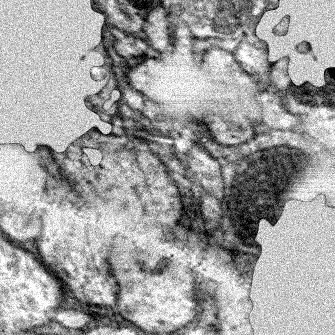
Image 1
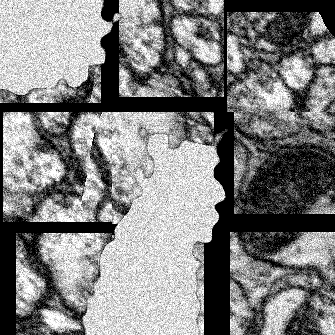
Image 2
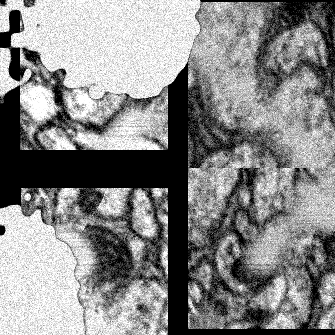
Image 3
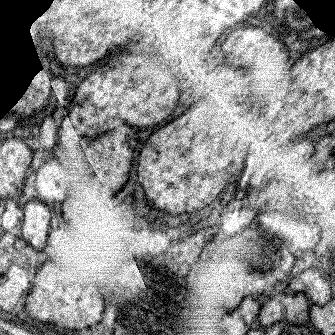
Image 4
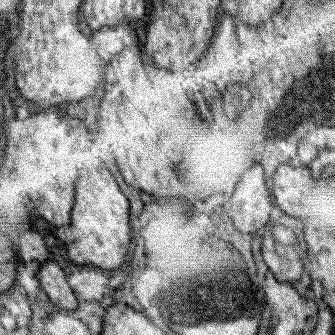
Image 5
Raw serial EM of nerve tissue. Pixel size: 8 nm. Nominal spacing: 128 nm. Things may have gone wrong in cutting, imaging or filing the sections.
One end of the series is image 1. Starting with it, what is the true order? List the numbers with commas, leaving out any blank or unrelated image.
1, 2, 3, 4, 5

